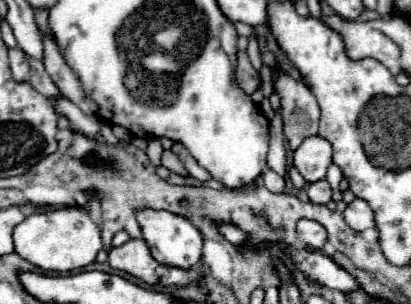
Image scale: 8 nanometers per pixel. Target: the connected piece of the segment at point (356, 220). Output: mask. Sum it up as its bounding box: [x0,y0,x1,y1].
[343,198,375,232]

